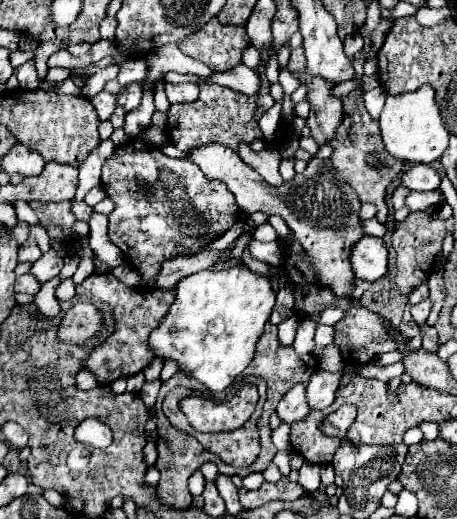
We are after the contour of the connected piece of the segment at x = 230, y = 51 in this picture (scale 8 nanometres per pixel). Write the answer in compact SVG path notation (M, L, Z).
M212 19L208 27L196 31L184 43L178 43L180 51L192 59L200 59L212 71L230 71L242 65L242 51L250 45L250 37L244 27L220 25Z

